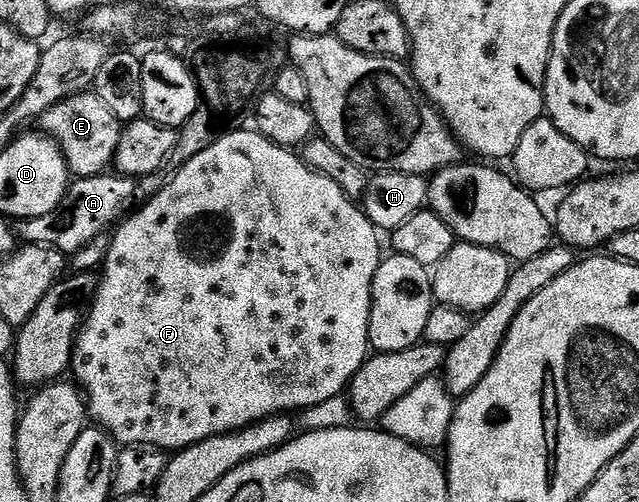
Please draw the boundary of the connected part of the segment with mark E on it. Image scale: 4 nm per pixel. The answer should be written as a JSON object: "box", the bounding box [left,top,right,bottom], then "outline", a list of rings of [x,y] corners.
{"box":[37,91,123,179],"outline":[[[94,91],[82,92],[53,106],[39,119],[37,128],[42,135],[58,142],[72,177],[78,179],[93,179],[104,175],[112,167],[117,146],[123,137],[117,114],[113,114],[113,110],[109,110],[109,106],[105,106],[105,102],[101,102]]]}

